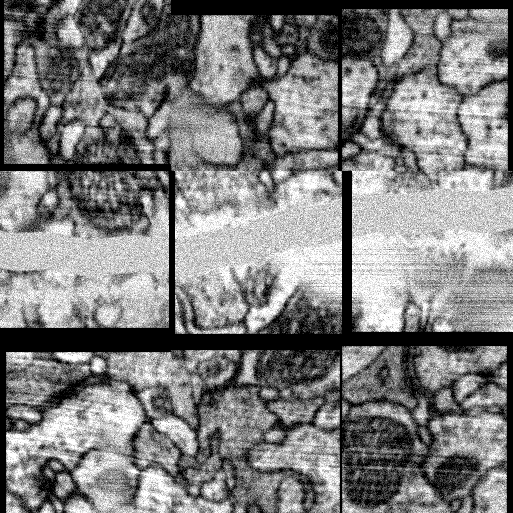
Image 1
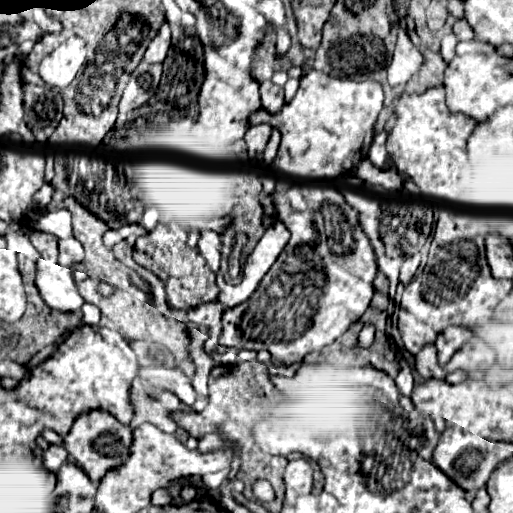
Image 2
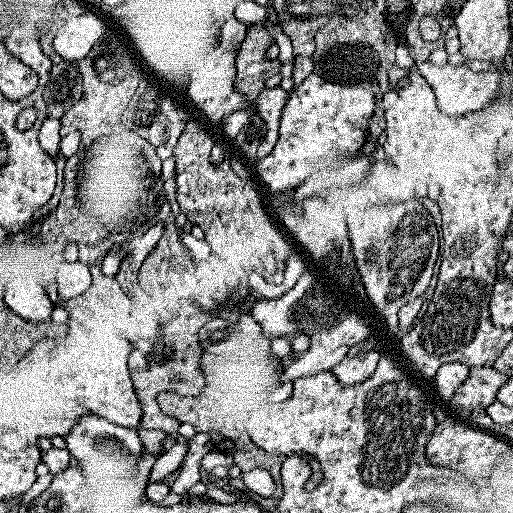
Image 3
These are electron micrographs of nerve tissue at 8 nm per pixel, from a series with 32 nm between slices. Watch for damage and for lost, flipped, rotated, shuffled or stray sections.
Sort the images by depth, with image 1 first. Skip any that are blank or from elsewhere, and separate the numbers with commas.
1, 2, 3

